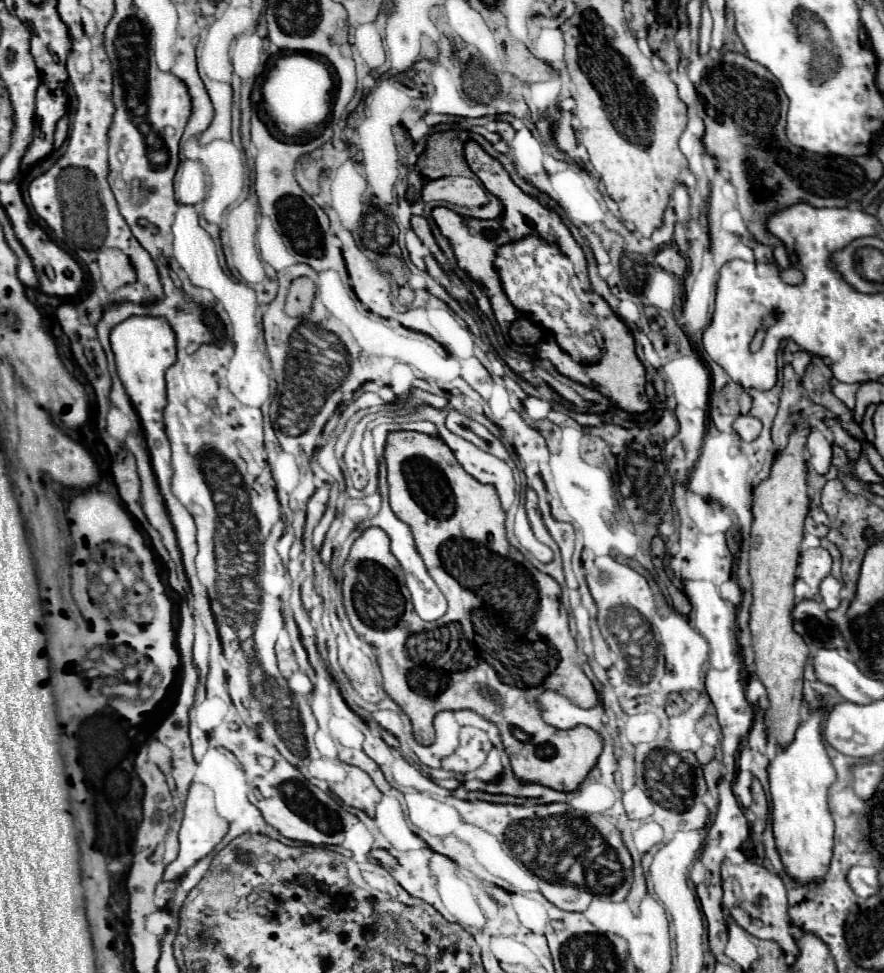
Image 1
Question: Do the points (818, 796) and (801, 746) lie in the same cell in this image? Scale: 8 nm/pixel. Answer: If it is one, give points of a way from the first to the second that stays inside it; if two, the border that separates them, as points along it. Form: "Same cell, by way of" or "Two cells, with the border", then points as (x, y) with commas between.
Same cell, by way of (811, 771)

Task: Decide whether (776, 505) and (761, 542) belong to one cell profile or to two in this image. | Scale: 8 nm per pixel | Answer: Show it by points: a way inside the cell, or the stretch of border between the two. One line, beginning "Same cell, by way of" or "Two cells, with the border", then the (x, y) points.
Same cell, by way of (768, 524)

